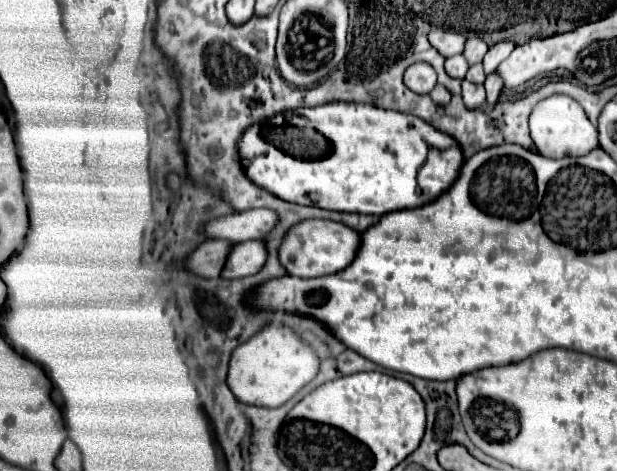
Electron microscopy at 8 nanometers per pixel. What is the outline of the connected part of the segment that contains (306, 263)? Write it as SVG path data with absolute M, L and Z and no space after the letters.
M303 220L293 224L289 232L285 232L281 248L279 248L279 262L291 276L313 278L325 276L343 270L355 258L359 244L359 232L331 220Z

